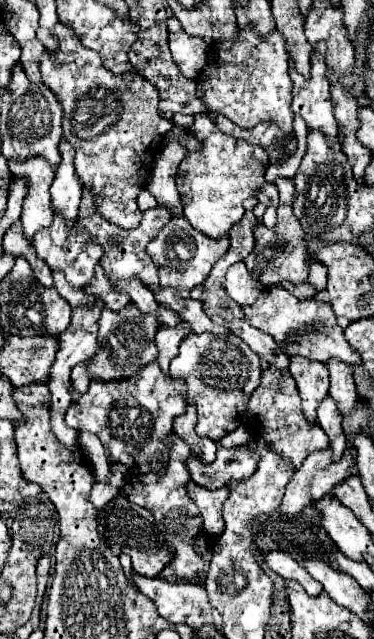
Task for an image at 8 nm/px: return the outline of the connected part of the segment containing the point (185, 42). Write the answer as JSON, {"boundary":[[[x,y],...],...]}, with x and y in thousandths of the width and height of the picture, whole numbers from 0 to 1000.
{"boundary":[[[497,50],[455,53],[455,81],[489,117],[527,127],[556,88],[551,66],[540,59],[503,56]]]}

